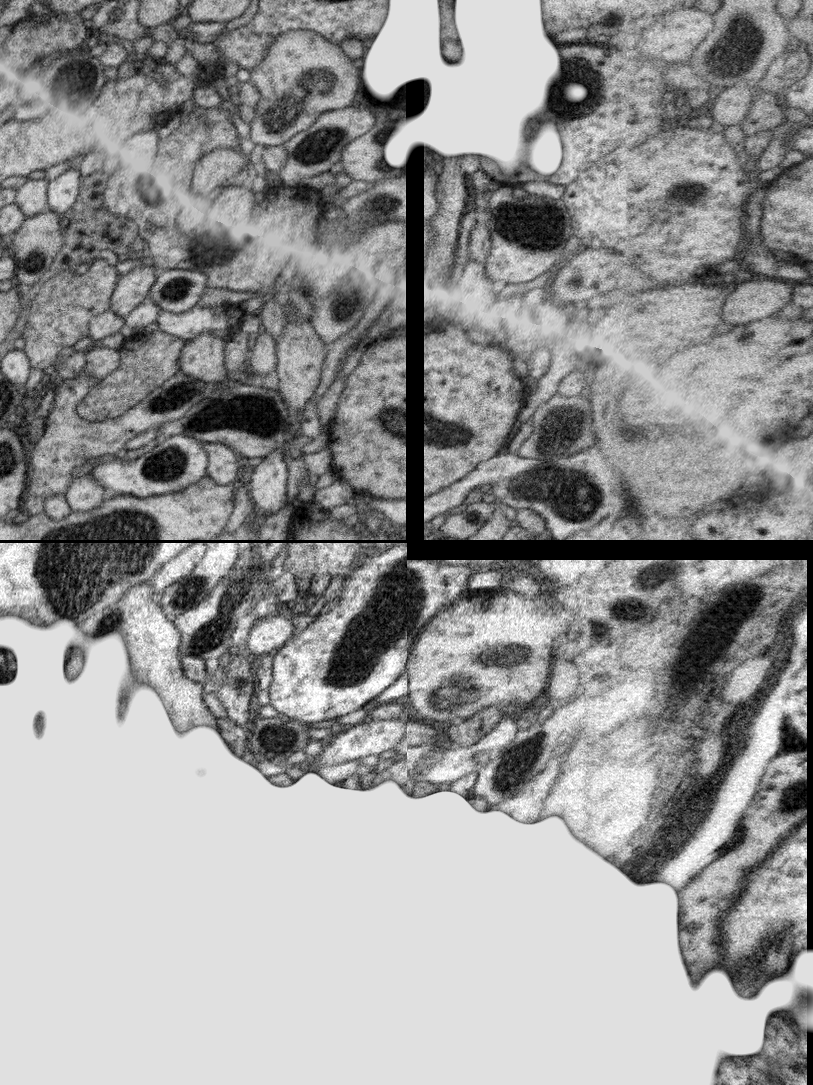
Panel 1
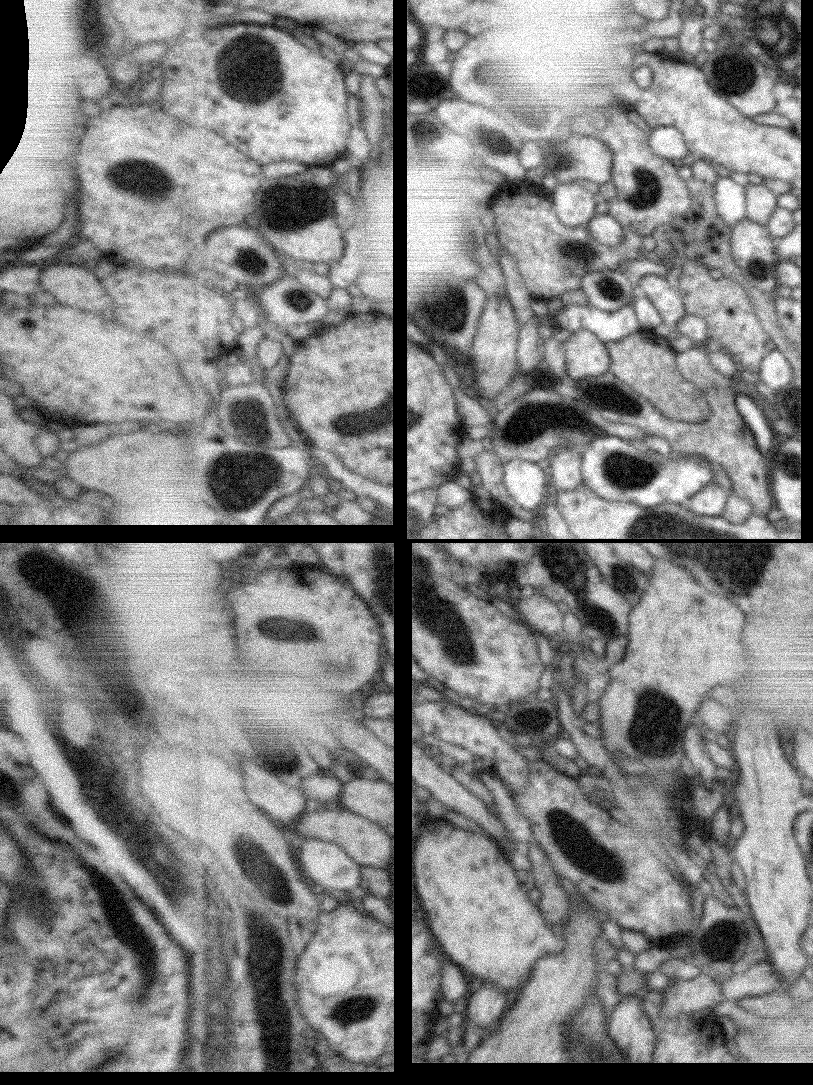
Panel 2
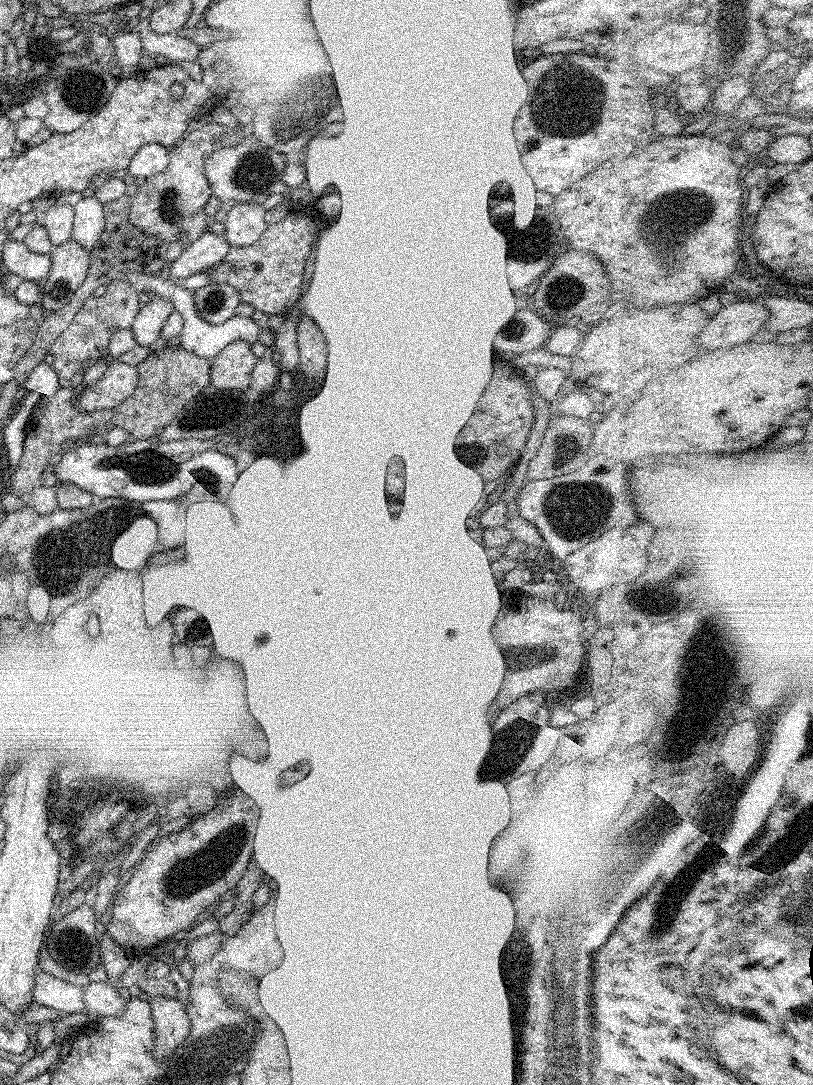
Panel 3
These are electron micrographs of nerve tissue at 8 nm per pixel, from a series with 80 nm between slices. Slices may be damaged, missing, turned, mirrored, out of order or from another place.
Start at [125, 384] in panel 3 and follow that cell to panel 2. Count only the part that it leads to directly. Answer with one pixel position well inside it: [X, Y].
[695, 365]

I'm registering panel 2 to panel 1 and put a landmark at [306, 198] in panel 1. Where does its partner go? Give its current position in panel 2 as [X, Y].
[500, 192]

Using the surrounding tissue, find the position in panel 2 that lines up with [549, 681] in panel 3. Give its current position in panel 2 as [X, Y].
[269, 655]

